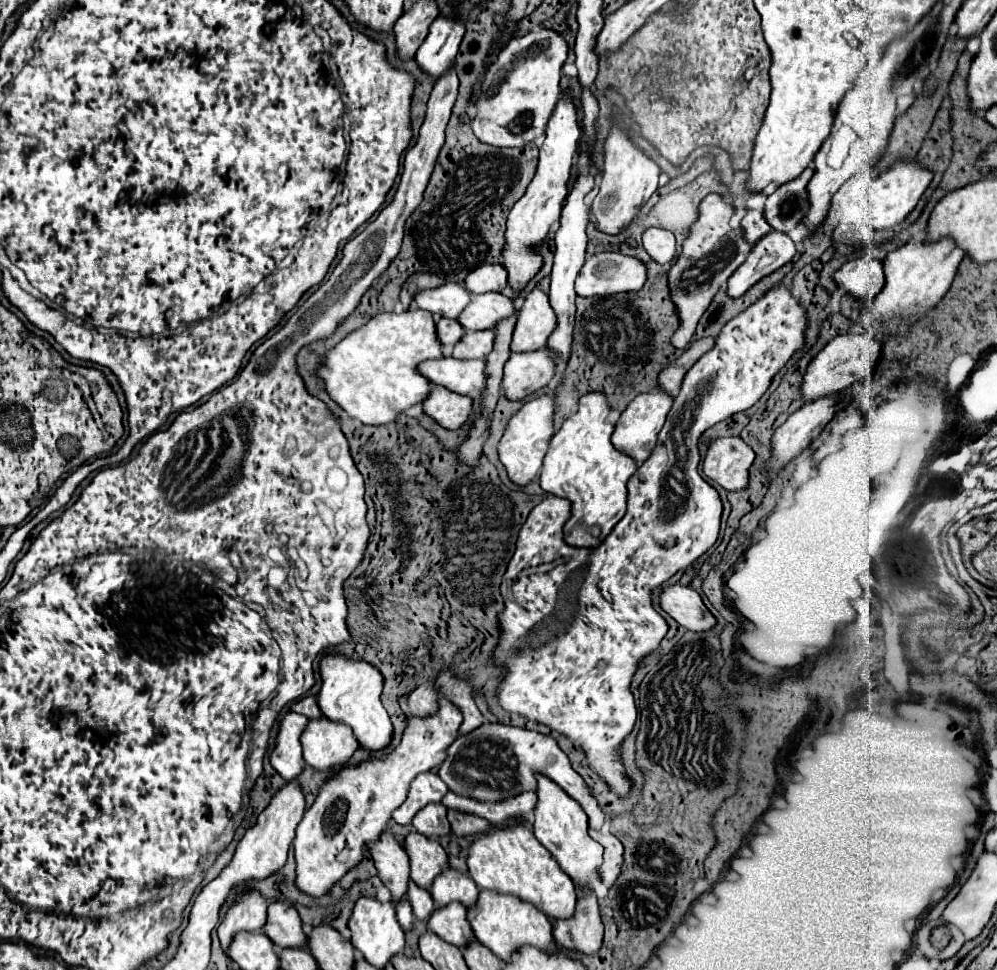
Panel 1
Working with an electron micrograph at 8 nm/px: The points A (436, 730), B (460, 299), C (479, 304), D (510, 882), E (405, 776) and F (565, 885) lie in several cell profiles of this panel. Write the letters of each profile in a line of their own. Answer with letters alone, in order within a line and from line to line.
A E
B
C
D F

